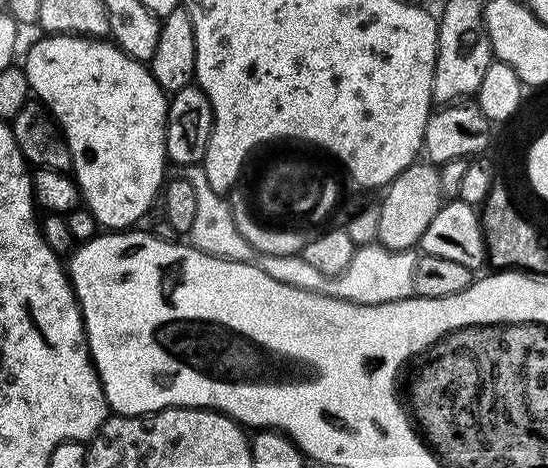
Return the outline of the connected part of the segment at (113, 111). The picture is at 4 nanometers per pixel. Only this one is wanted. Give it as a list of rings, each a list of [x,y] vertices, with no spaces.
[[[52,33],[40,36],[40,41],[35,41],[27,49],[27,58],[21,61],[21,68],[31,84],[32,94],[45,106],[48,113],[55,118],[59,128],[63,131],[63,137],[69,143],[71,152],[71,168],[75,182],[79,185],[79,195],[82,204],[97,219],[97,223],[107,231],[126,231],[140,224],[139,220],[151,209],[151,204],[156,204],[161,190],[165,184],[163,172],[169,169],[167,160],[167,148],[165,147],[165,131],[167,130],[167,103],[168,94],[153,79],[150,68],[144,62],[133,59],[122,53],[119,48],[107,39],[98,37],[74,37],[68,33]]]

